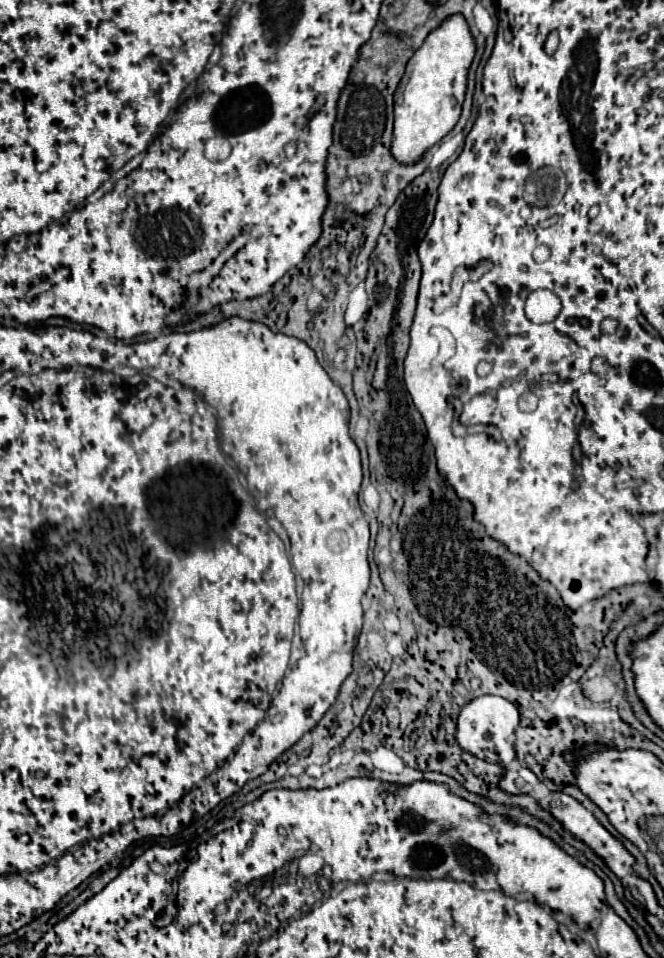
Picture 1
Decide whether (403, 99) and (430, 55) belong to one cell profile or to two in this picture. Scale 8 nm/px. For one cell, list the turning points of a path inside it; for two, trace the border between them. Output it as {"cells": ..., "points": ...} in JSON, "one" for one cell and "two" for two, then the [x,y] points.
{"cells":"one","points":[[430,84]]}

